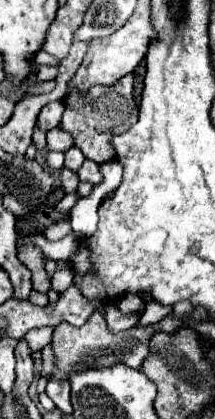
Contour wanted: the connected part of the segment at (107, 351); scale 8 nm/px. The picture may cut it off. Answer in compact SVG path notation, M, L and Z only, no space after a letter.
M91 314L91 318L81 326L81 328L75 328L75 326L69 326L67 322L63 322L63 324L59 324L57 326L57 330L53 332L53 350L55 350L55 358L57 358L57 368L59 370L63 370L63 372L71 372L71 368L75 368L75 366L113 366L113 364L117 364L117 362L127 362L129 366L133 366L133 368L139 368L141 366L141 362L143 362L143 358L147 356L147 352L149 352L149 338L151 338L151 334L155 332L155 330L165 330L165 332L175 332L177 328L181 328L183 324L189 324L189 322L183 322L183 320L179 320L179 318L175 318L175 316L165 316L159 324L155 324L155 326L147 326L147 328L139 328L139 330L127 330L125 334L111 334L109 330L107 330L107 326L105 326L105 318L101 316L101 314Z

